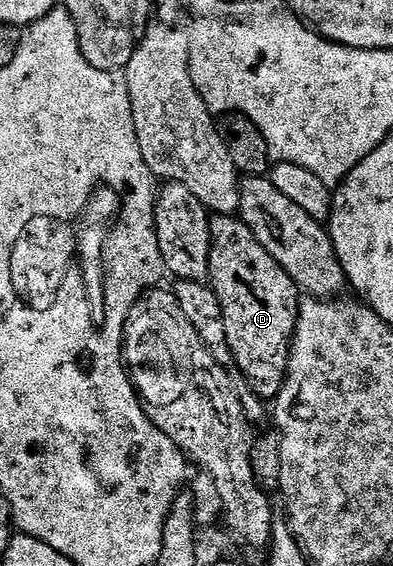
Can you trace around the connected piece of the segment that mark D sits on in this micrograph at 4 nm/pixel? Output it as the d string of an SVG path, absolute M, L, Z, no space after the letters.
M215 214L210 220L210 276L209 285L214 287L216 296L220 300L220 308L224 316L224 332L226 333L226 343L234 357L234 366L236 370L242 373L241 377L250 383L250 387L254 389L254 393L262 397L263 400L273 400L278 397L280 388L286 379L286 359L290 355L290 340L294 337L294 328L298 323L298 304L300 301L300 291L294 282L288 276L288 272L284 272L284 268L280 268L280 264L276 264L276 260L272 260L272 256L268 256L268 252L260 244L260 240L256 240L256 236L252 236L252 232L241 218L228 214Z

